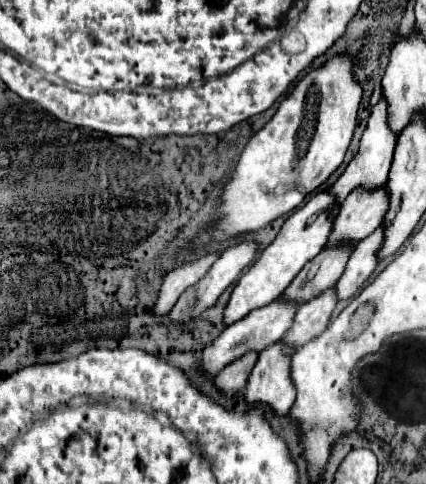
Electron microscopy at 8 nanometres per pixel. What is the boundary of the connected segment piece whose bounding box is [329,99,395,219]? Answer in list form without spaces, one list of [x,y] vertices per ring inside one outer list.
[[[381,99],[379,105],[373,109],[371,117],[369,117],[369,123],[367,123],[367,129],[363,133],[363,139],[361,139],[361,147],[359,147],[359,153],[353,157],[353,161],[347,165],[345,173],[329,187],[329,193],[333,195],[333,205],[331,205],[331,219],[335,219],[339,215],[339,209],[345,201],[345,197],[361,187],[365,191],[375,191],[379,187],[383,187],[383,181],[387,181],[387,173],[389,173],[389,167],[391,167],[391,157],[393,157],[393,151],[395,151],[395,145],[391,145],[391,133],[387,133],[387,111],[385,111],[387,103]]]

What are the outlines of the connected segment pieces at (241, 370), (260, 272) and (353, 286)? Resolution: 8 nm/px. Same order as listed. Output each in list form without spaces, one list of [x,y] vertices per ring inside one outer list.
[[[247,353],[243,359],[233,361],[231,365],[227,365],[215,379],[215,387],[229,397],[235,397],[237,393],[241,393],[247,385],[247,377],[253,369],[257,361],[257,353]]]
[[[327,191],[313,195],[301,209],[297,209],[283,223],[277,237],[261,251],[261,255],[255,259],[255,263],[249,267],[249,271],[241,275],[241,279],[233,287],[233,293],[229,297],[229,303],[227,303],[225,311],[223,311],[223,323],[227,327],[231,323],[243,319],[253,309],[265,307],[271,301],[275,301],[279,297],[279,293],[283,293],[283,289],[303,269],[303,265],[307,261],[311,261],[317,253],[323,251],[323,247],[327,243],[327,237],[329,237],[329,231],[331,231],[331,225],[327,225],[327,217],[323,217],[323,213],[327,213],[327,201],[331,201],[327,197]]]
[[[377,229],[375,233],[371,233],[371,237],[367,237],[363,243],[359,243],[353,249],[343,275],[335,283],[335,295],[339,301],[353,297],[367,281],[367,277],[375,271],[375,265],[377,265],[375,247],[379,247],[379,241],[383,241],[383,233],[379,233]]]

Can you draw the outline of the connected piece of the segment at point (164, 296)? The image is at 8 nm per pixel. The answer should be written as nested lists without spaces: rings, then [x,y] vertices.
[[[209,253],[209,255],[203,255],[195,261],[183,261],[179,263],[163,281],[161,285],[161,291],[157,295],[157,301],[155,305],[151,307],[151,313],[153,315],[167,315],[171,311],[171,307],[177,303],[179,295],[195,285],[205,273],[207,269],[215,263],[215,259],[219,257],[219,253]]]

